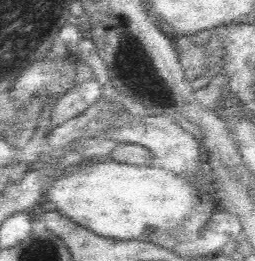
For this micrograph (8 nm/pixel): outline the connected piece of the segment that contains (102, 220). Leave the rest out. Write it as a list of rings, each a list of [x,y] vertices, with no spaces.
[[[120,143],[112,149],[109,156],[116,162],[114,160],[112,162],[90,162],[88,160],[71,168],[63,168],[61,174],[45,190],[43,200],[52,201],[60,214],[90,229],[94,234],[116,238],[116,240],[130,240],[130,238],[140,238],[140,236],[149,240],[156,229],[167,231],[186,218],[188,210],[192,208],[196,200],[196,188],[201,186],[200,182],[188,182],[184,178],[170,176],[160,168],[158,170],[148,168],[146,162],[151,162],[151,152],[139,144]]]

